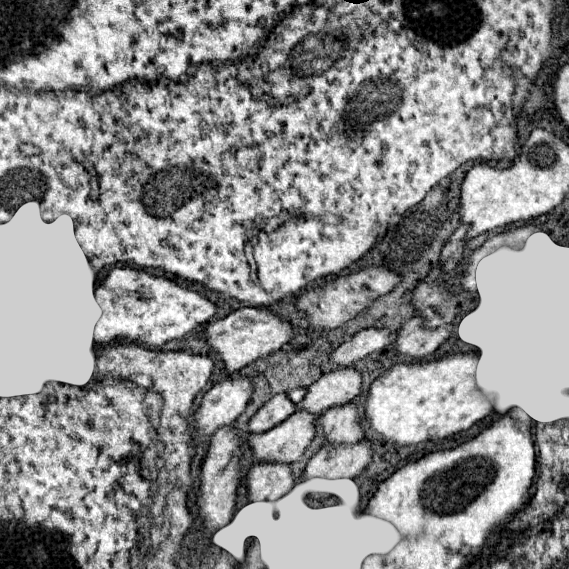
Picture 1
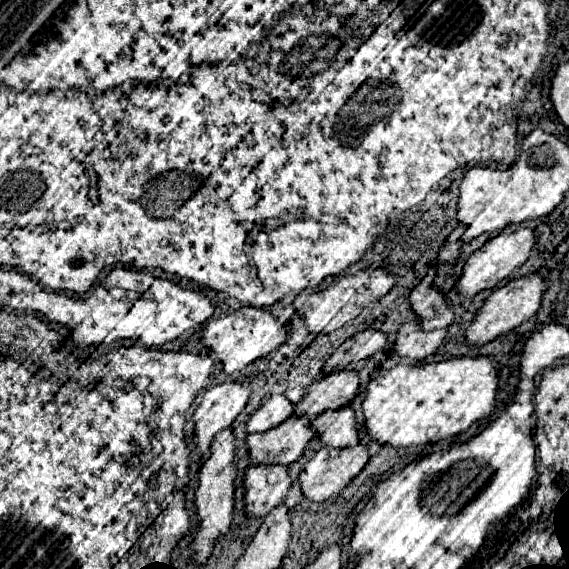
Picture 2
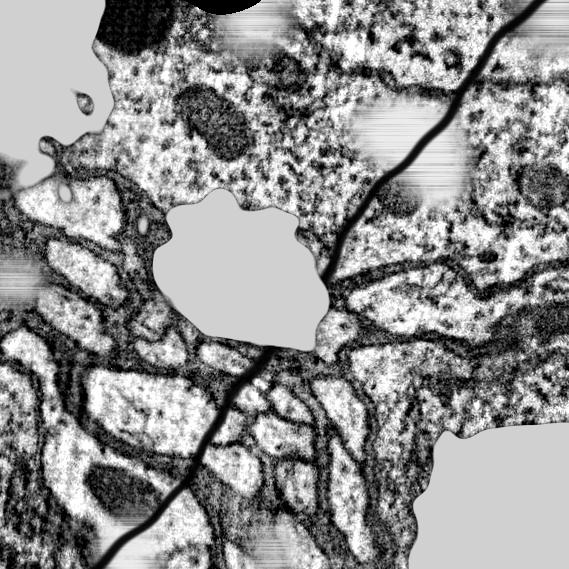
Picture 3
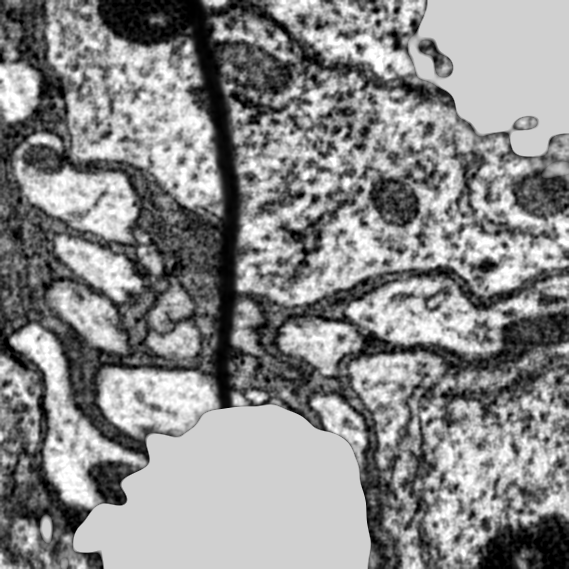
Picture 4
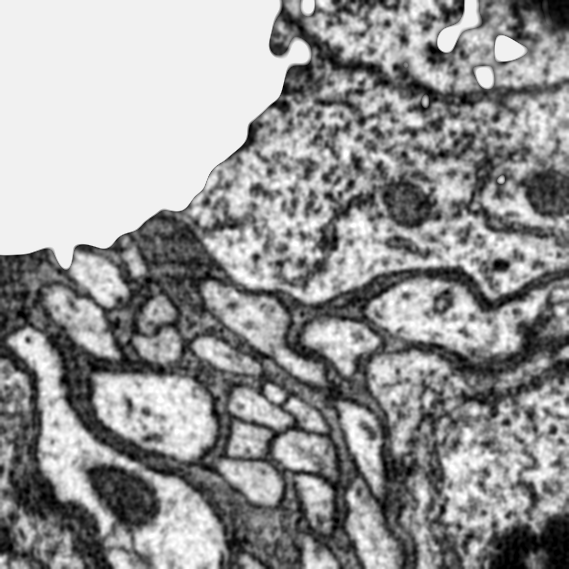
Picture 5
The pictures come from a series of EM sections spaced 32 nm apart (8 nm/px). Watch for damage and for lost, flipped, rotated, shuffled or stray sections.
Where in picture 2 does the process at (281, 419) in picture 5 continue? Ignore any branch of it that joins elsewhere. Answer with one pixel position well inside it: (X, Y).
(335, 390)

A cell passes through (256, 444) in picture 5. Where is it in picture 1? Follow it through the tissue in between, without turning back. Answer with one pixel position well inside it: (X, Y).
(342, 423)

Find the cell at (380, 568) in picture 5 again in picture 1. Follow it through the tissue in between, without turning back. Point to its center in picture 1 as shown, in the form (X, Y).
(221, 471)

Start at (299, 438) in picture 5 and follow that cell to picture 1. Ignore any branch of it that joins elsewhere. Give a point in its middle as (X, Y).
(289, 441)

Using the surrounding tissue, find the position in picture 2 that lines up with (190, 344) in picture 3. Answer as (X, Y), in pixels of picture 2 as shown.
(389, 335)

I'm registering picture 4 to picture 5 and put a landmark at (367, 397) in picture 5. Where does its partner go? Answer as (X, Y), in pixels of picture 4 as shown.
(353, 399)

